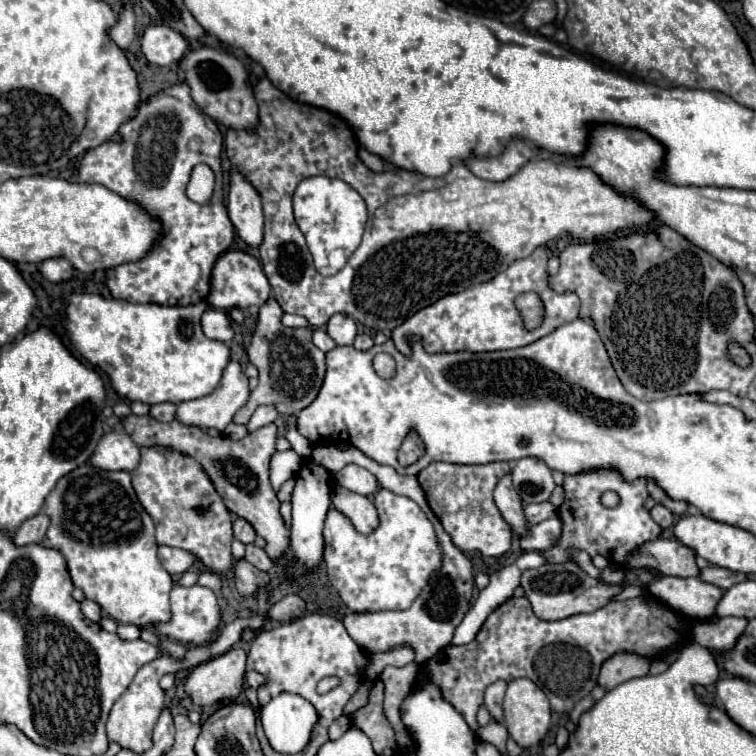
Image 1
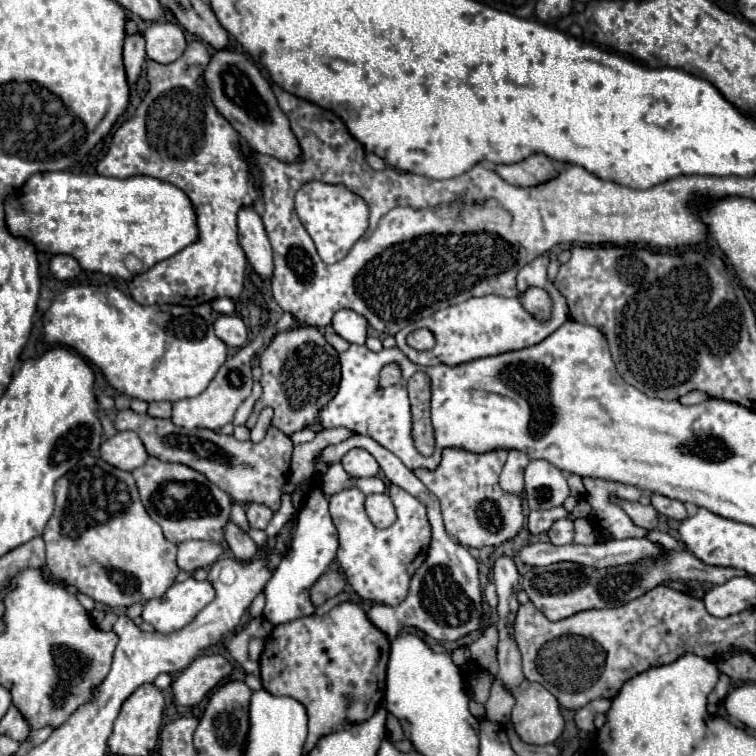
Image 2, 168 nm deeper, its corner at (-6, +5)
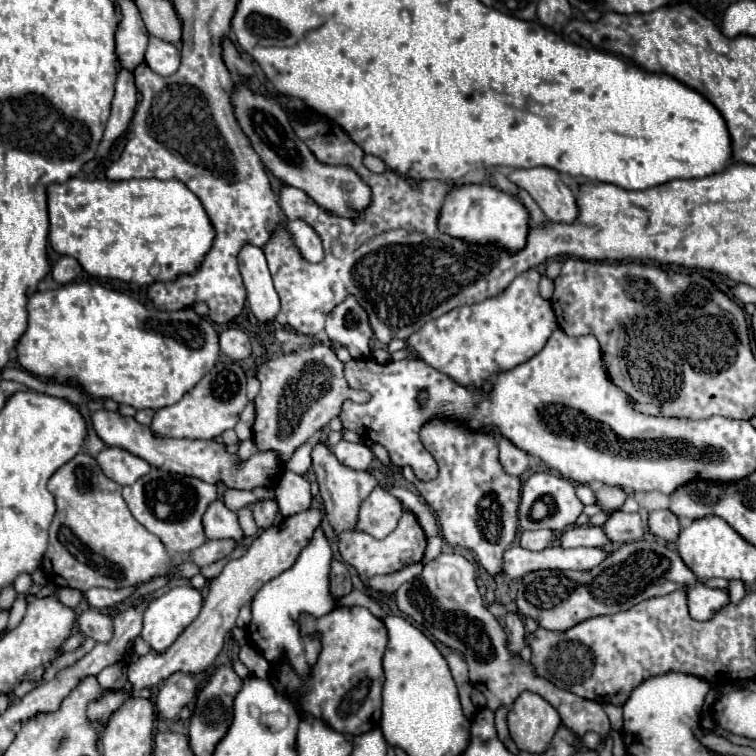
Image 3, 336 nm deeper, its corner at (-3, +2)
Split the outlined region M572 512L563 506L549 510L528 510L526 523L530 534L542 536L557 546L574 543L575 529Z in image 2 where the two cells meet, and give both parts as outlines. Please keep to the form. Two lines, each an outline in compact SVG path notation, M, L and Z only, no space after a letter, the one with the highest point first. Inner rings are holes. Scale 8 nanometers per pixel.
M563 506L549 510L528 510L526 523L530 534L545 537L546 532L551 529L551 526L562 518L573 519L574 516L572 512L567 512Z
M567 518L557 520L545 535L546 540L557 546L574 543L574 537L574 521Z

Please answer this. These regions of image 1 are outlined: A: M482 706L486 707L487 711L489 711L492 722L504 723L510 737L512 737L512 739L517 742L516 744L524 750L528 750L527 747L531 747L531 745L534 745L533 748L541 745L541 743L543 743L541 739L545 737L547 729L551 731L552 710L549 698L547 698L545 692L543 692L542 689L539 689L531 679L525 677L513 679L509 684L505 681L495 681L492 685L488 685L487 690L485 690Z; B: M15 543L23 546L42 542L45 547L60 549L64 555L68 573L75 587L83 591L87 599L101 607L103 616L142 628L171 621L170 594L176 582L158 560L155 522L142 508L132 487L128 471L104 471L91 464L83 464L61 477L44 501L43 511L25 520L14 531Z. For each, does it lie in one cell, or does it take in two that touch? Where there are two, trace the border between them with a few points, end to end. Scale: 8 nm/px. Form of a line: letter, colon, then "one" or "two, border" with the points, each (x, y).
A: two, border (508, 684), (505, 687), (501, 704), (503, 722)
B: two, border (43, 510), (49, 518), (49, 524), (41, 539), (42, 541)

